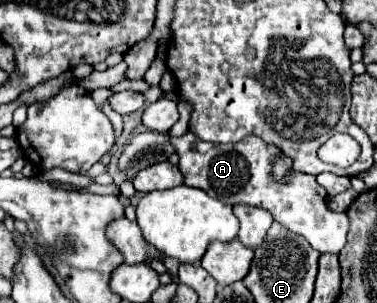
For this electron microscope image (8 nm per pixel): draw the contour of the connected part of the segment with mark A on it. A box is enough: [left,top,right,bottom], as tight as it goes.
[171,133,349,253]

